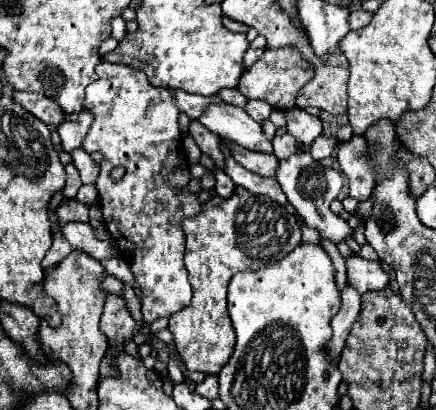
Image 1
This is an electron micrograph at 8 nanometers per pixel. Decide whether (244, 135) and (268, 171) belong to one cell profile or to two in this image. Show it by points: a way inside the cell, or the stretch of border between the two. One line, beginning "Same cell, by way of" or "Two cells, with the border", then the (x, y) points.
Two cells, with the border (223, 141), (228, 140), (229, 142), (235, 143), (237, 146), (242, 146), (252, 151), (274, 154)

